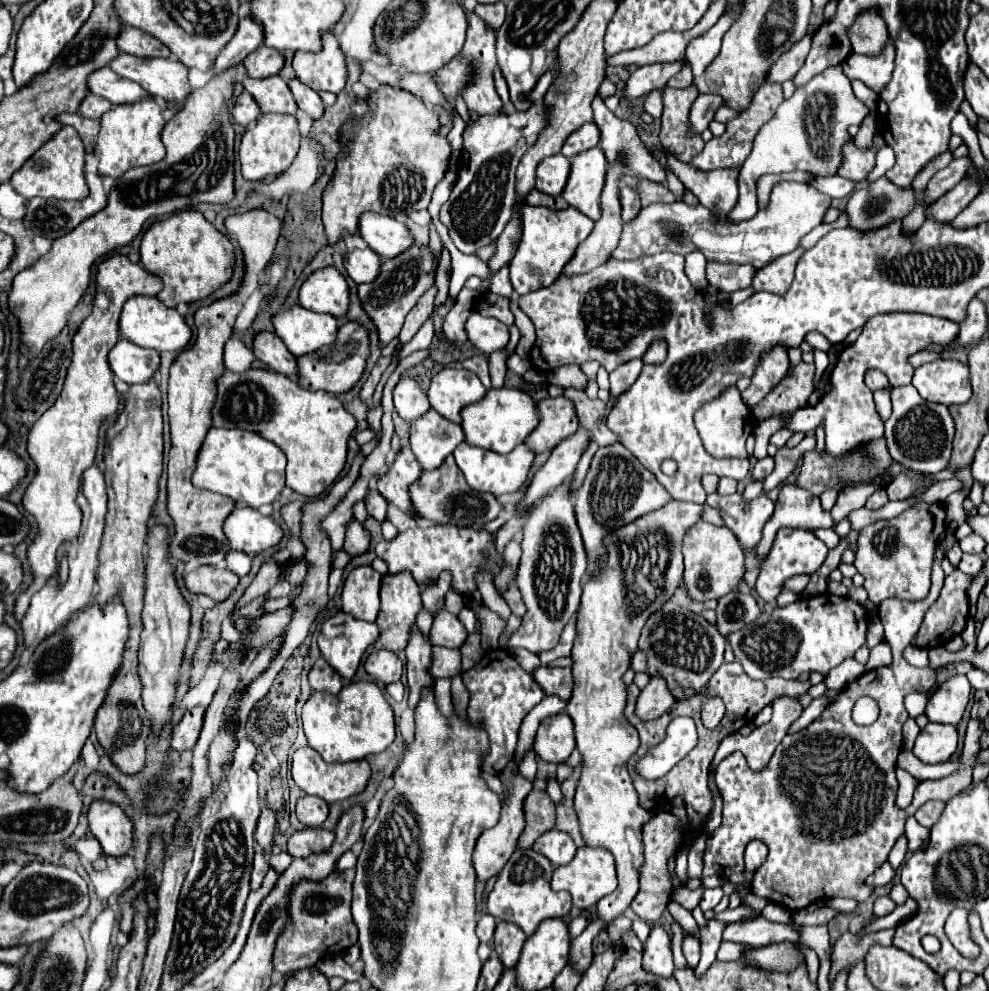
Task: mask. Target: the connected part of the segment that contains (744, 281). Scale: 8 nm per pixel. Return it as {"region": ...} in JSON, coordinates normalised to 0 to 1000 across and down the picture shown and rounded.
{"region":[[[714,265],[714,282],[720,290],[730,296],[740,296],[744,292],[758,290],[764,271],[744,265]]]}

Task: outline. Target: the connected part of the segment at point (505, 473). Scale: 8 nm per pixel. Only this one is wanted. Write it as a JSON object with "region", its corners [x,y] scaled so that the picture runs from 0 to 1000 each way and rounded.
{"region":[[[465,447],[465,451],[461,451],[461,455],[459,455],[459,461],[461,461],[461,467],[477,493],[493,495],[493,497],[506,502],[510,497],[522,497],[530,491],[534,477],[536,477],[536,471],[538,471],[538,465],[540,465],[540,455],[528,447],[518,457],[506,459],[499,455],[477,451],[473,447]]]}

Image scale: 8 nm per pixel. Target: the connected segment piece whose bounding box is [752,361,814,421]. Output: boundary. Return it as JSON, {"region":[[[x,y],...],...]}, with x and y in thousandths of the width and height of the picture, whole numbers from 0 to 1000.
{"region":[[[809,364],[801,372],[801,376],[797,374],[795,380],[760,413],[764,423],[770,425],[785,419],[787,415],[801,417],[807,411],[813,411],[819,397],[823,395],[821,380],[823,380],[823,368],[815,368],[813,364]]]}

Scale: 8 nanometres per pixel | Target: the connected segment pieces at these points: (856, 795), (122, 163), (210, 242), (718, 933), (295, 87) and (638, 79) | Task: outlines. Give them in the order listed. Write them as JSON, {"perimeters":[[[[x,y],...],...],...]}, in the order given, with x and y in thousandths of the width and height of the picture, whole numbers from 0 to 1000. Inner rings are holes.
{"perimeters":[[[[954,546],[948,548],[946,568],[942,574],[942,592],[932,606],[910,606],[896,604],[888,610],[888,621],[894,633],[895,646],[902,651],[902,669],[884,677],[876,677],[866,687],[861,687],[853,697],[847,709],[841,709],[825,728],[815,736],[799,740],[785,754],[779,770],[770,778],[760,778],[752,762],[740,760],[724,774],[724,792],[731,807],[730,832],[714,847],[712,857],[712,885],[730,885],[736,887],[740,881],[752,879],[752,857],[756,849],[770,847],[777,853],[777,867],[762,879],[762,903],[777,907],[795,915],[797,919],[809,919],[827,907],[841,905],[861,905],[874,909],[882,903],[882,895],[874,889],[884,881],[902,859],[908,845],[914,841],[914,828],[923,822],[928,814],[937,808],[959,808],[963,802],[981,792],[983,778],[967,778],[948,788],[931,788],[926,795],[921,812],[916,816],[906,814],[906,762],[910,760],[912,750],[912,732],[918,726],[914,715],[914,703],[922,697],[940,697],[946,689],[946,677],[936,673],[928,675],[916,669],[914,655],[922,649],[924,641],[930,635],[934,617],[948,604],[948,598],[954,590],[954,576],[950,572]],[[872,701],[884,701],[890,709],[890,724],[880,734],[870,734],[861,728],[861,713]]],[[[156,98],[144,100],[144,104],[138,104],[138,106],[115,106],[109,114],[103,116],[101,124],[103,124],[103,130],[95,150],[95,156],[99,158],[101,177],[119,181],[133,169],[154,166],[166,160],[166,146],[162,142],[162,132],[166,130],[168,122]]],[[[182,213],[168,223],[158,223],[150,229],[142,247],[142,265],[150,275],[164,282],[166,290],[160,296],[160,302],[168,310],[178,310],[180,306],[208,302],[235,282],[237,249],[202,213]]],[[[718,927],[716,933],[708,939],[710,941],[710,968],[704,976],[704,984],[712,984],[716,980],[716,976],[724,970],[724,960],[726,960],[726,954],[730,950],[730,939],[732,939],[734,931],[728,931],[728,929],[722,929]]],[[[295,80],[291,86],[293,86],[293,92],[297,94],[297,100],[299,100],[301,108],[315,122],[322,122],[328,116],[328,104],[326,104],[324,96],[320,92],[315,92],[313,88],[307,88],[307,84],[303,84],[301,80]]],[[[690,60],[690,62],[681,62],[681,64],[659,64],[659,66],[645,68],[637,76],[637,80],[633,84],[633,90],[631,90],[631,96],[635,100],[645,100],[645,98],[655,96],[661,90],[671,88],[677,78],[681,78],[684,74],[690,72],[692,64],[694,62]]]]}

